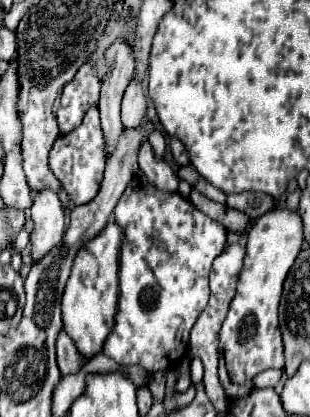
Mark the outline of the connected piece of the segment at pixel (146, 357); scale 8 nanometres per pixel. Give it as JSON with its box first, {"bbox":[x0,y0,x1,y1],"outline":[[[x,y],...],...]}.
{"bbox":[103,174,227,372],"outline":[[[135,174],[125,188],[117,208],[113,212],[117,224],[121,224],[125,232],[125,240],[121,244],[119,254],[119,304],[115,326],[109,338],[103,344],[103,354],[115,360],[121,366],[139,364],[147,372],[157,370],[173,370],[171,366],[177,364],[179,358],[187,354],[187,340],[189,330],[197,322],[199,314],[205,310],[209,300],[209,270],[213,260],[225,250],[227,246],[227,230],[205,216],[203,212],[195,210],[189,200],[179,196],[165,196],[165,192],[157,192],[145,176]]]}

